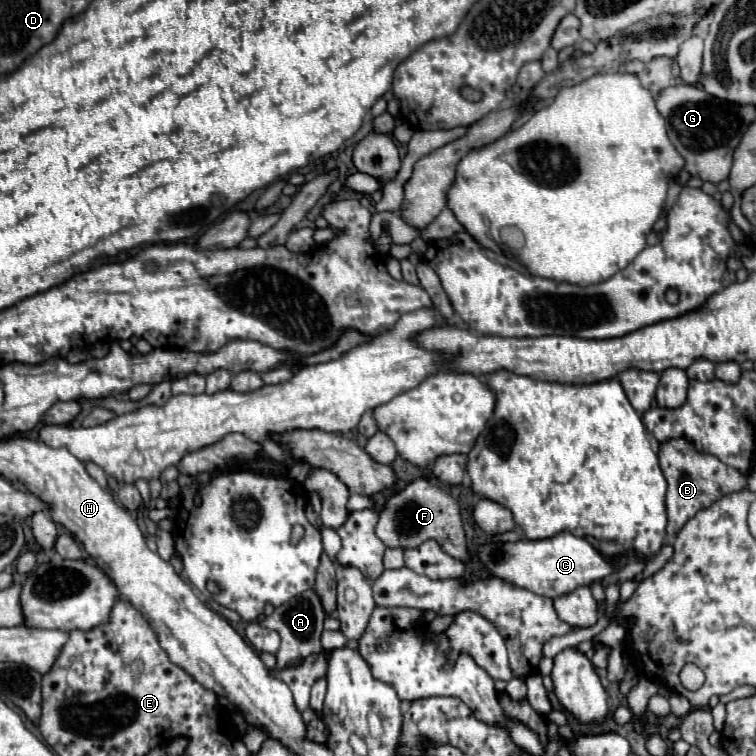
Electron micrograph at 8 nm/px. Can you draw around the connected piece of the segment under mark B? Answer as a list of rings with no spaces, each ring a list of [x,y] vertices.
[[[679,438],[679,440],[669,440],[665,444],[661,444],[659,448],[659,464],[663,470],[663,476],[667,480],[667,494],[665,494],[665,508],[667,508],[667,534],[673,536],[677,534],[685,522],[695,516],[699,510],[709,508],[715,500],[719,500],[723,494],[723,486],[727,486],[727,494],[731,492],[739,492],[747,488],[747,476],[737,472],[735,468],[723,464],[721,460],[717,460],[711,454],[701,454],[693,448],[693,444],[689,444],[687,440]]]

